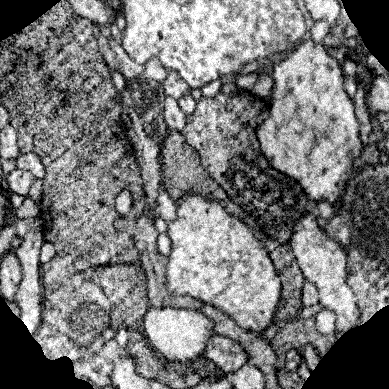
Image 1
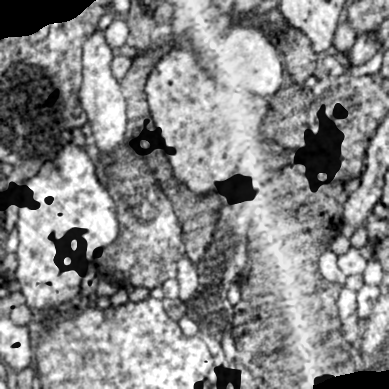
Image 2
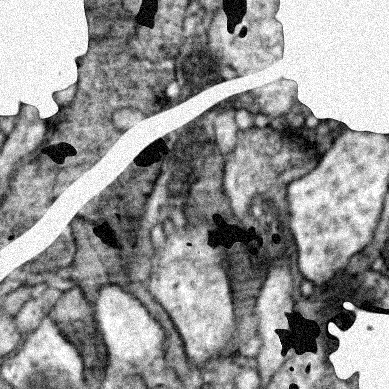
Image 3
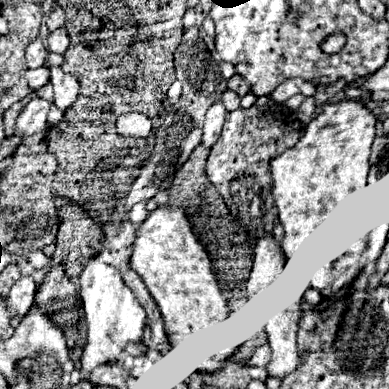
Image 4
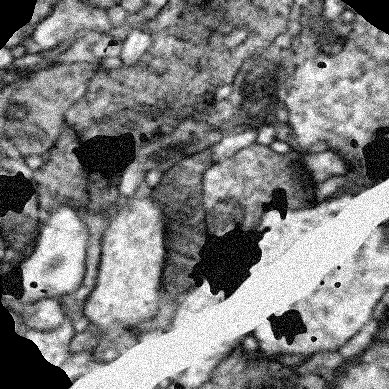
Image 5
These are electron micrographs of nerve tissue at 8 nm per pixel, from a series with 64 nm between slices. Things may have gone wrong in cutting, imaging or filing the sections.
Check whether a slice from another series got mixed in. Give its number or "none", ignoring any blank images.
none

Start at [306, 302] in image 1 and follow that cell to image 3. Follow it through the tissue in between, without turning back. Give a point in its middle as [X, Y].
[252, 348]

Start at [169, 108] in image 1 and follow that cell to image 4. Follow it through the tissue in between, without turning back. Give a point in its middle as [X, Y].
[215, 116]

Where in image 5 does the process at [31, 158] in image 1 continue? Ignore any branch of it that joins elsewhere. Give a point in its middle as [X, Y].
[137, 43]

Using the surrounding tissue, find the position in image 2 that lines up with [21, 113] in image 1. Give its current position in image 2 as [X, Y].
[324, 326]

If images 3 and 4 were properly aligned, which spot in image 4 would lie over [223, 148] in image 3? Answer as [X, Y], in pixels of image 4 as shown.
[210, 132]

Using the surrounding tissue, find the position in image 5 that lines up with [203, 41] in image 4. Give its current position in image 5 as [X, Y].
[277, 71]

